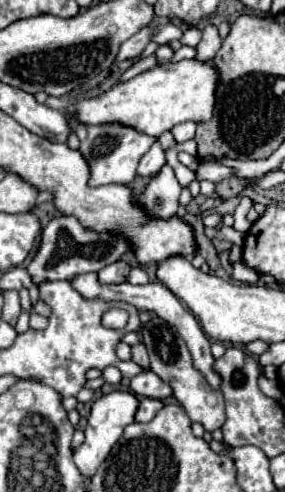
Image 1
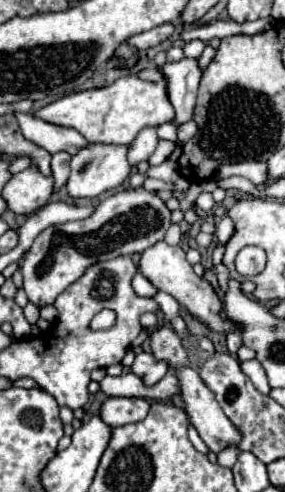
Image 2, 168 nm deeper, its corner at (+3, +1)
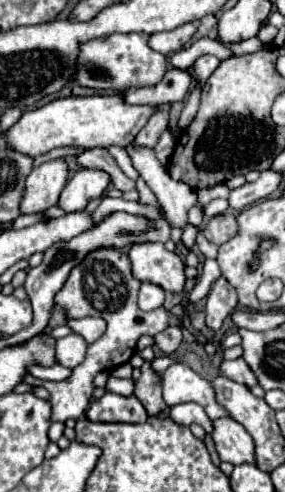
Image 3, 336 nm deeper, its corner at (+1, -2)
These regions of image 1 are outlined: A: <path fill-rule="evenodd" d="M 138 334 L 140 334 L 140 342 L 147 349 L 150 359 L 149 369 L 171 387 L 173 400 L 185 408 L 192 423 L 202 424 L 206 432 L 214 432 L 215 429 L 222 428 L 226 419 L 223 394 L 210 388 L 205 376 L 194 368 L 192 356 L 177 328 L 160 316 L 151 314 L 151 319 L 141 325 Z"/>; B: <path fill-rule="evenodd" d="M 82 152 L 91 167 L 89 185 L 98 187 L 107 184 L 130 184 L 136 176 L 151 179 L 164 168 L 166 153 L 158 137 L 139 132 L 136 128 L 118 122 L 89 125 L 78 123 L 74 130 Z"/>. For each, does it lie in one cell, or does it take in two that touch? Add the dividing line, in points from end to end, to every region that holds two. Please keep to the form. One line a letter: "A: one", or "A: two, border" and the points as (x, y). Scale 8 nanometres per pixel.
A: one
B: two, border (157, 141), (139, 159), (135, 169), (136, 175)

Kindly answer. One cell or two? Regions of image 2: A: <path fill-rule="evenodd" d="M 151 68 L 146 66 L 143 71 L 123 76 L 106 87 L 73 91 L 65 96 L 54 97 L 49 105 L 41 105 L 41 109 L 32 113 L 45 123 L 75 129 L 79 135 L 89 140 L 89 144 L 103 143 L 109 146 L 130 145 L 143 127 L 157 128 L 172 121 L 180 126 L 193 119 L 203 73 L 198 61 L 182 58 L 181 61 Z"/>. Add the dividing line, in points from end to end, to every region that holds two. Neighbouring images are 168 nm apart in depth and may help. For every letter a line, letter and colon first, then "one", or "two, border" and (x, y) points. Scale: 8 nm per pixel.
A: two, border (159, 68), (165, 80), (166, 97), (173, 108), (174, 120)

